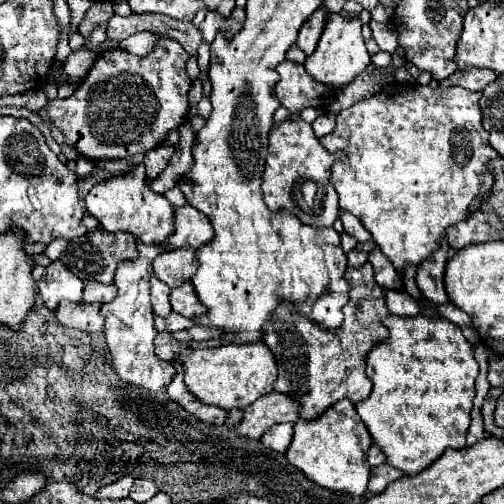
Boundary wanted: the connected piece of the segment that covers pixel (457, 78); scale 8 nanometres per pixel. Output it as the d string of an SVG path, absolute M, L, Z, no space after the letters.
M470 69L470 73L454 73L448 79L444 79L438 87L446 89L448 85L460 85L470 91L482 91L486 85L496 81L496 73L490 73L490 69Z

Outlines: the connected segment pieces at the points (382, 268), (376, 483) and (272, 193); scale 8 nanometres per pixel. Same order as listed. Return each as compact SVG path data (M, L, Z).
M374 247L374 249L368 253L368 263L374 265L376 283L378 283L382 289L402 289L402 287L404 287L402 275L394 269L392 261L390 261L378 247Z
M378 465L370 471L370 481L368 481L368 491L370 493L382 493L386 489L388 483L400 479L402 473L398 473L398 469L390 467L390 465Z
M296 119L284 121L270 129L268 155L264 169L264 203L272 213L288 211L296 215L302 223L314 227L330 227L338 219L338 197L330 185L330 169L334 155L330 155L316 139L312 125Z

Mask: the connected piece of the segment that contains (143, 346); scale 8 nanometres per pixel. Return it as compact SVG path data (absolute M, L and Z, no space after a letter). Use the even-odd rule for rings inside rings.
M138 241L138 259L136 261L126 261L126 265L118 265L116 273L116 287L118 295L100 307L100 315L104 317L104 337L106 337L106 349L112 359L112 369L116 371L118 379L124 383L132 383L136 387L148 389L148 391L158 391L166 387L172 377L176 375L176 369L170 361L160 361L154 355L154 337L156 329L152 325L152 309L150 309L150 273L152 273L152 261L158 253L164 249L158 245L144 245Z

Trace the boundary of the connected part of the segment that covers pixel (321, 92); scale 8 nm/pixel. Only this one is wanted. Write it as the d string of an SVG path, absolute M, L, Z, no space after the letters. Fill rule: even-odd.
M282 61L276 71L280 79L274 93L282 107L286 107L290 113L296 115L306 107L324 109L334 101L336 89L332 85L318 85L318 81L308 75L304 65Z

